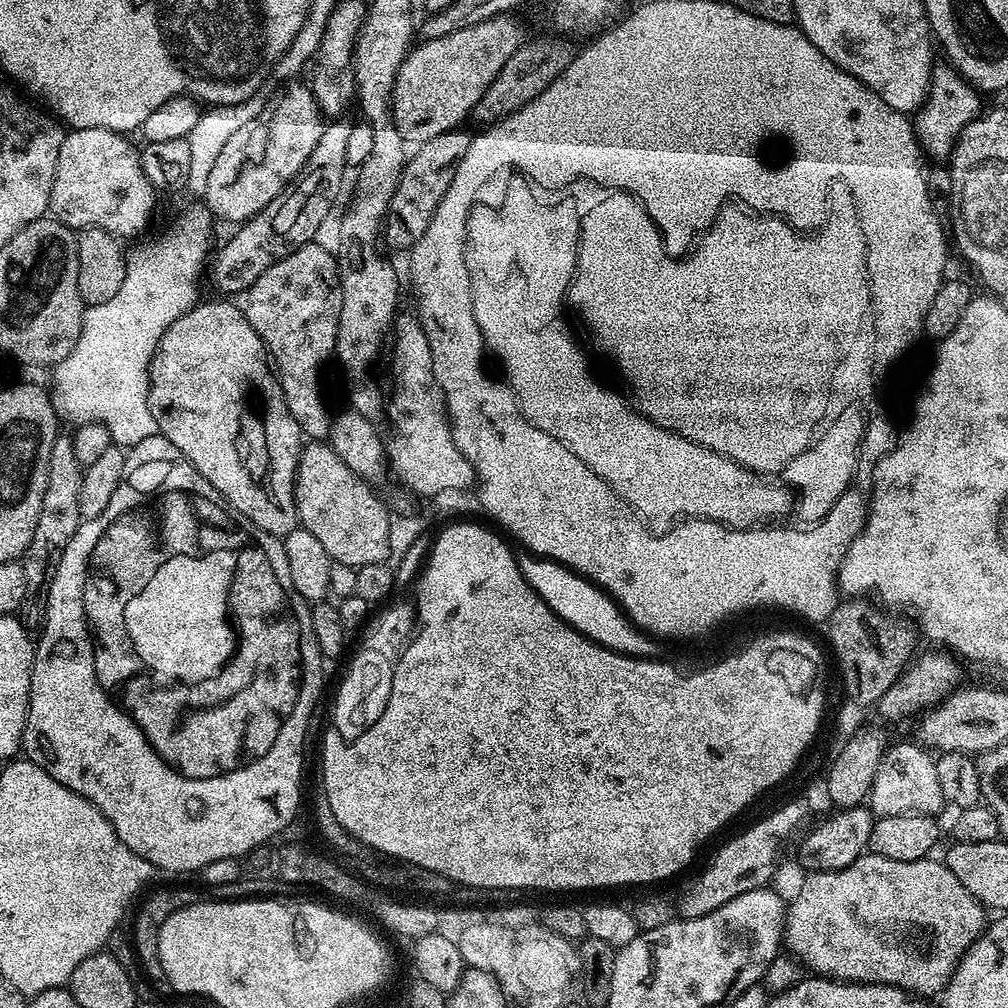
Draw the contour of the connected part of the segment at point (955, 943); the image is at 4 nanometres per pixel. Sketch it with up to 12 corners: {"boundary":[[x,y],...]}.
{"boundary":[[936,858],[812,872],[805,969],[929,998],[986,928]]}

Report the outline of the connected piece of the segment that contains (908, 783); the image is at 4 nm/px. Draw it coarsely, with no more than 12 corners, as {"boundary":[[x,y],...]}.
{"boundary":[[891,745],[876,767],[877,817],[946,808],[933,753]]}

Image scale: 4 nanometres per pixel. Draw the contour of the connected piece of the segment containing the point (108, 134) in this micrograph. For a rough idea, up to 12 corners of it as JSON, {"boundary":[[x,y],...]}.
{"boundary":[[65,135],[48,207],[66,227],[136,236],[157,193],[137,145]]}

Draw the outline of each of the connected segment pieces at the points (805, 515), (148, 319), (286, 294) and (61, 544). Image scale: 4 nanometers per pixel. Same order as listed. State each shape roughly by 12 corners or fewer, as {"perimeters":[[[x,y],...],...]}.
{"perimeters":[[[835,432],[795,456],[782,480],[801,525],[824,519],[848,488],[856,448]],[[192,208],[84,309],[57,417],[157,435],[146,366],[198,303],[214,217]],[[320,242],[242,304],[309,441],[331,433],[324,367],[342,306]],[[57,435],[42,510],[22,557],[22,620],[41,627],[41,597],[82,523],[84,468]]]}

